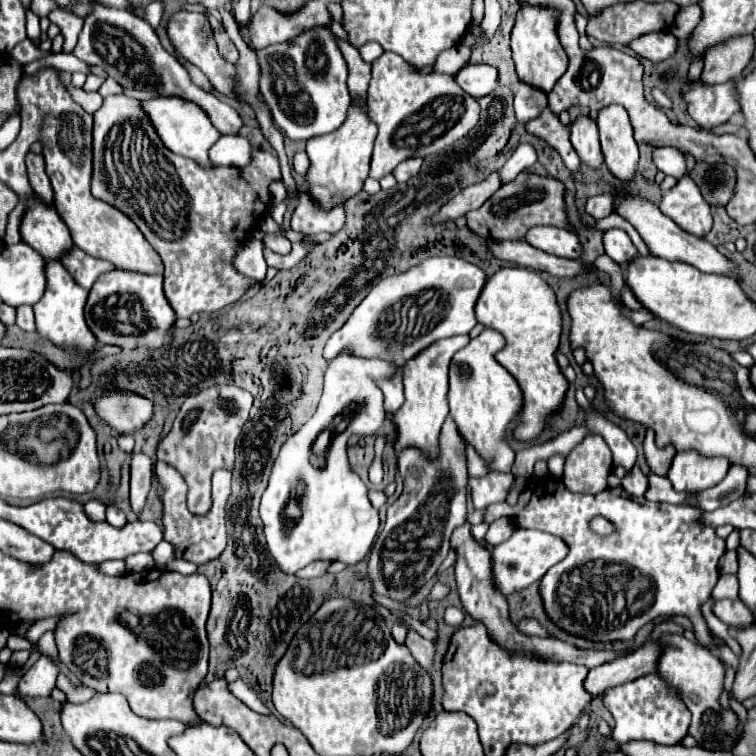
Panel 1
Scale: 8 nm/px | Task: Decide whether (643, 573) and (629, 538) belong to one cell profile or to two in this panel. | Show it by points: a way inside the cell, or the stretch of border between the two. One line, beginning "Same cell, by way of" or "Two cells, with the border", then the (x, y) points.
Same cell, by way of (644, 568), (633, 561)

